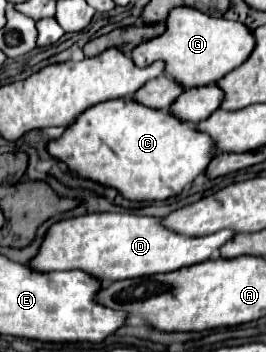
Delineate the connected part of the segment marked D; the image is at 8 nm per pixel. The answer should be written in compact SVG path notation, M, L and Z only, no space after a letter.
M89 213L53 223L47 229L37 255L27 265L41 273L79 269L103 283L109 283L131 277L169 273L201 263L217 255L219 247L233 235L233 231L223 229L203 237L185 237L161 227L157 217L141 217L133 213Z

